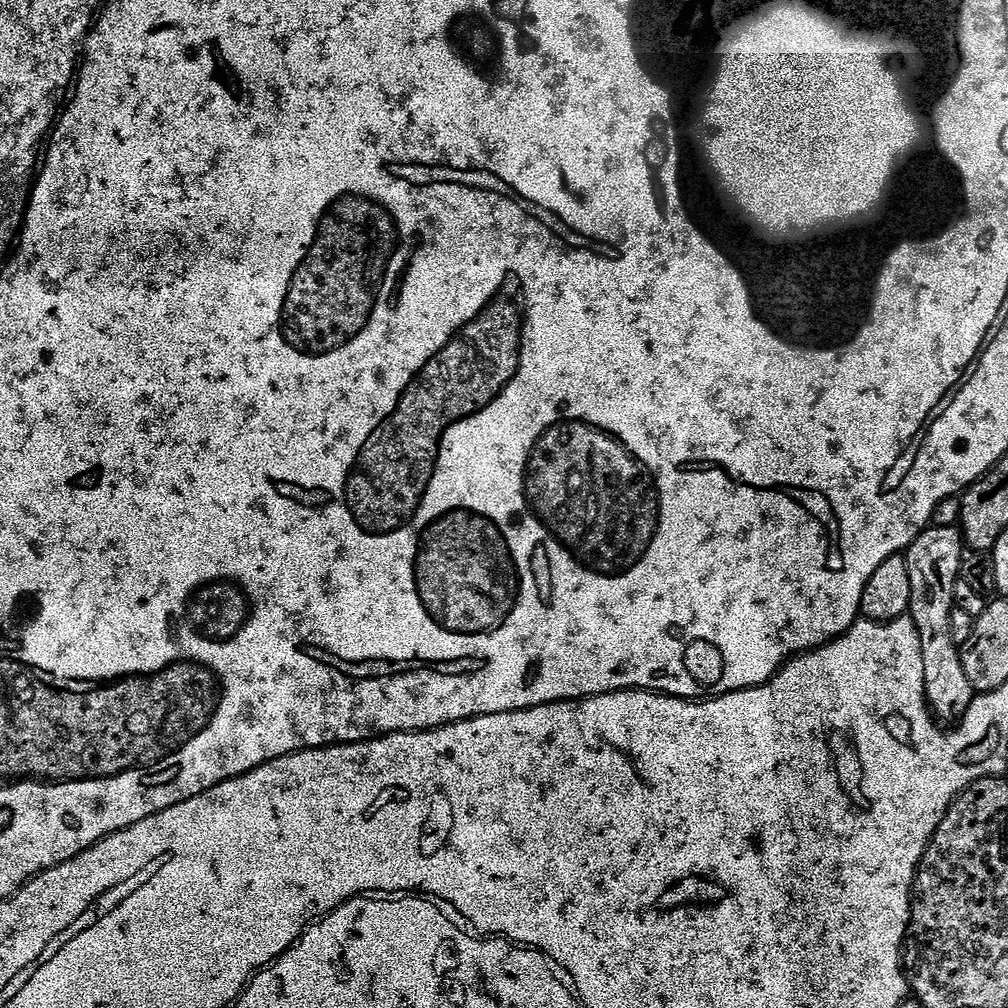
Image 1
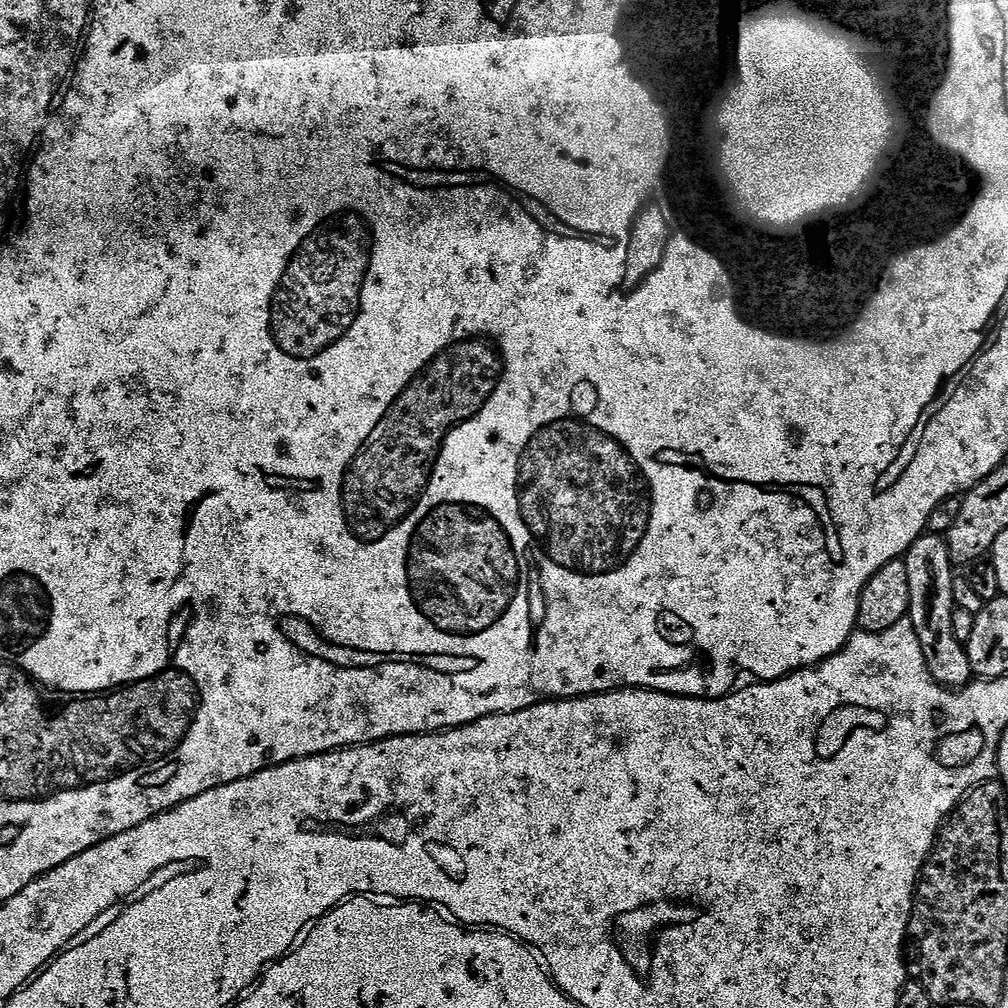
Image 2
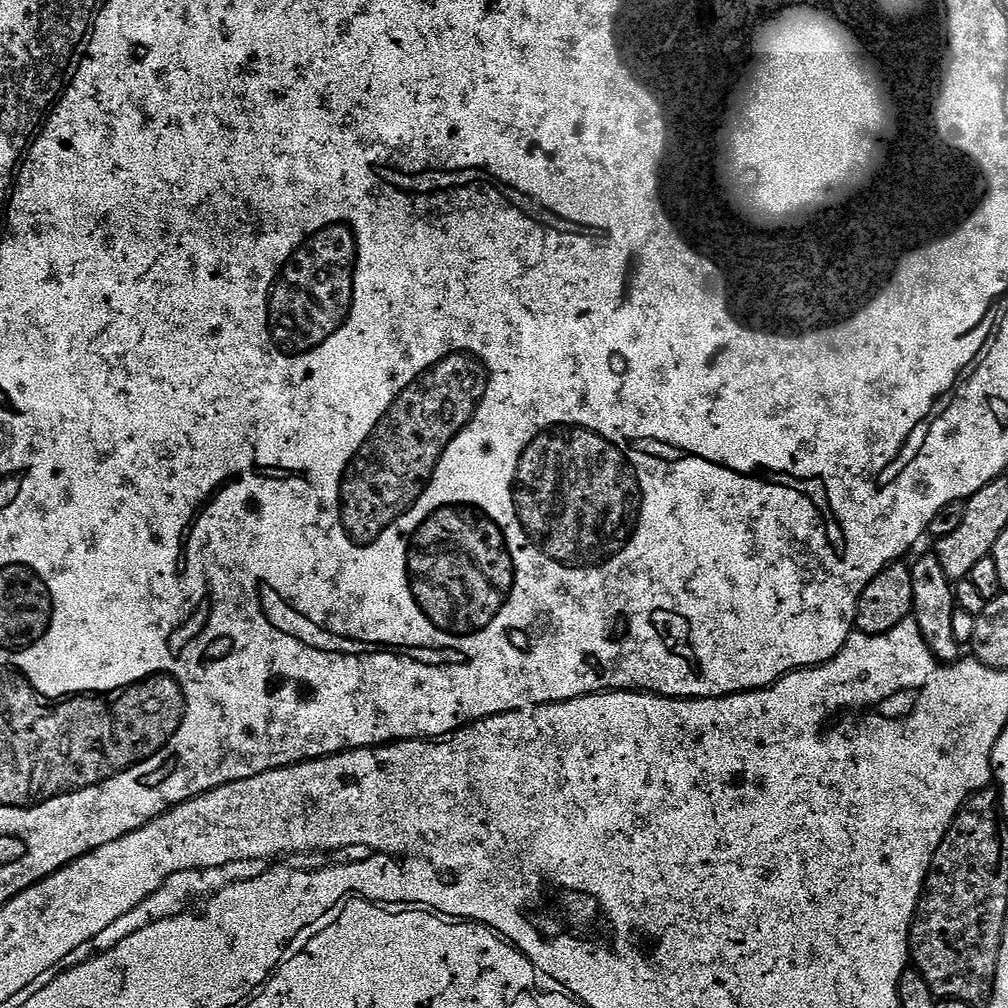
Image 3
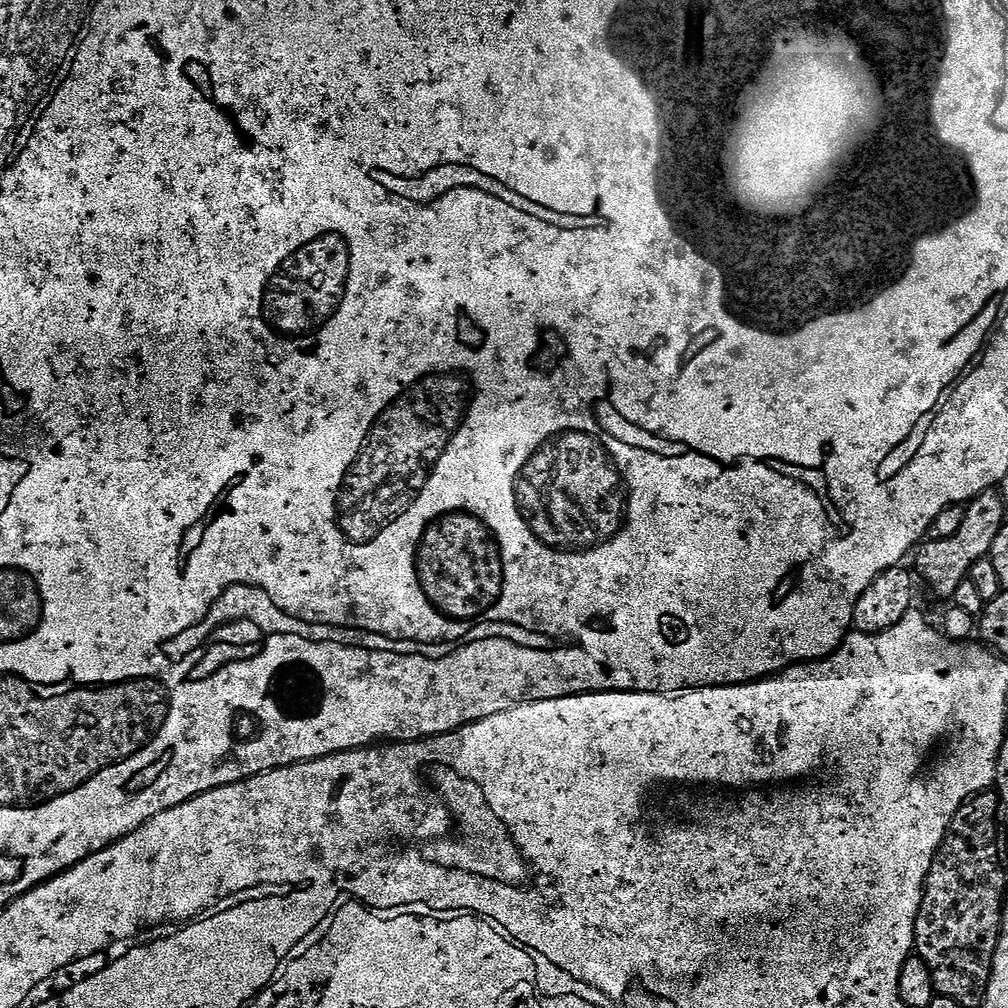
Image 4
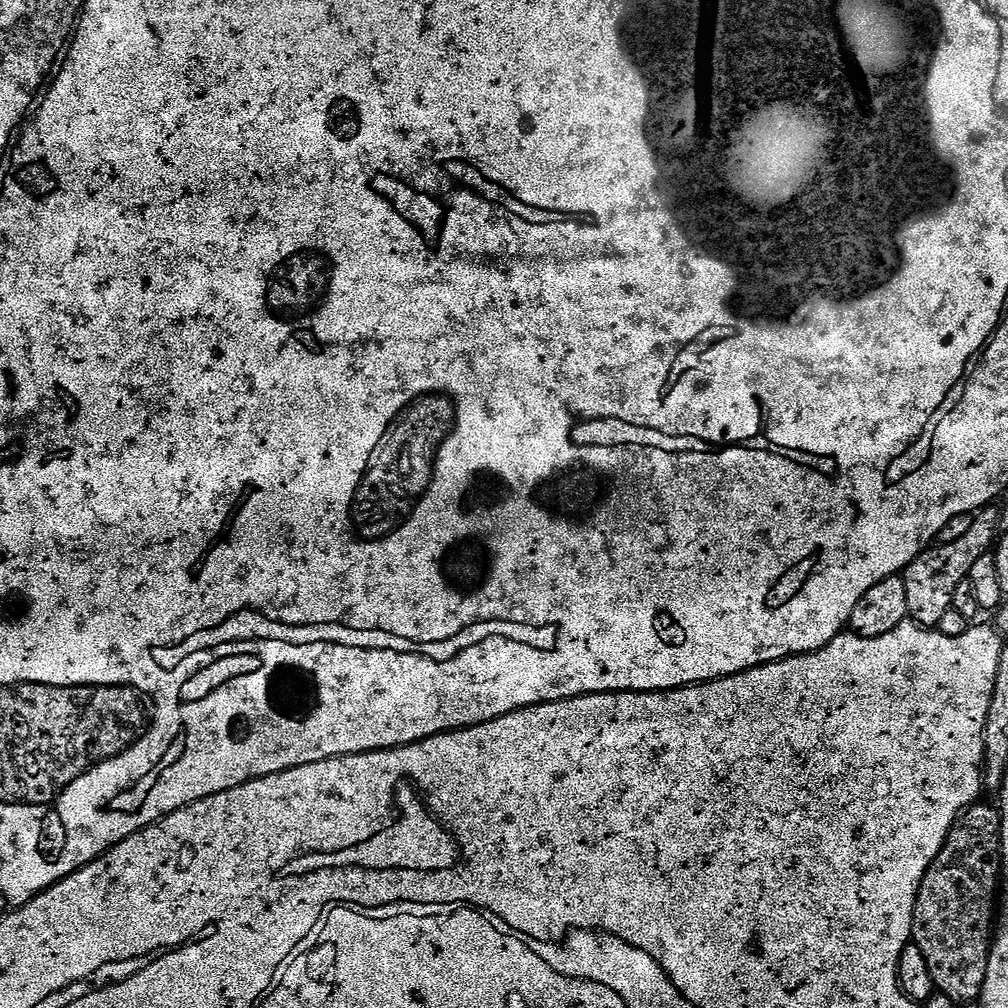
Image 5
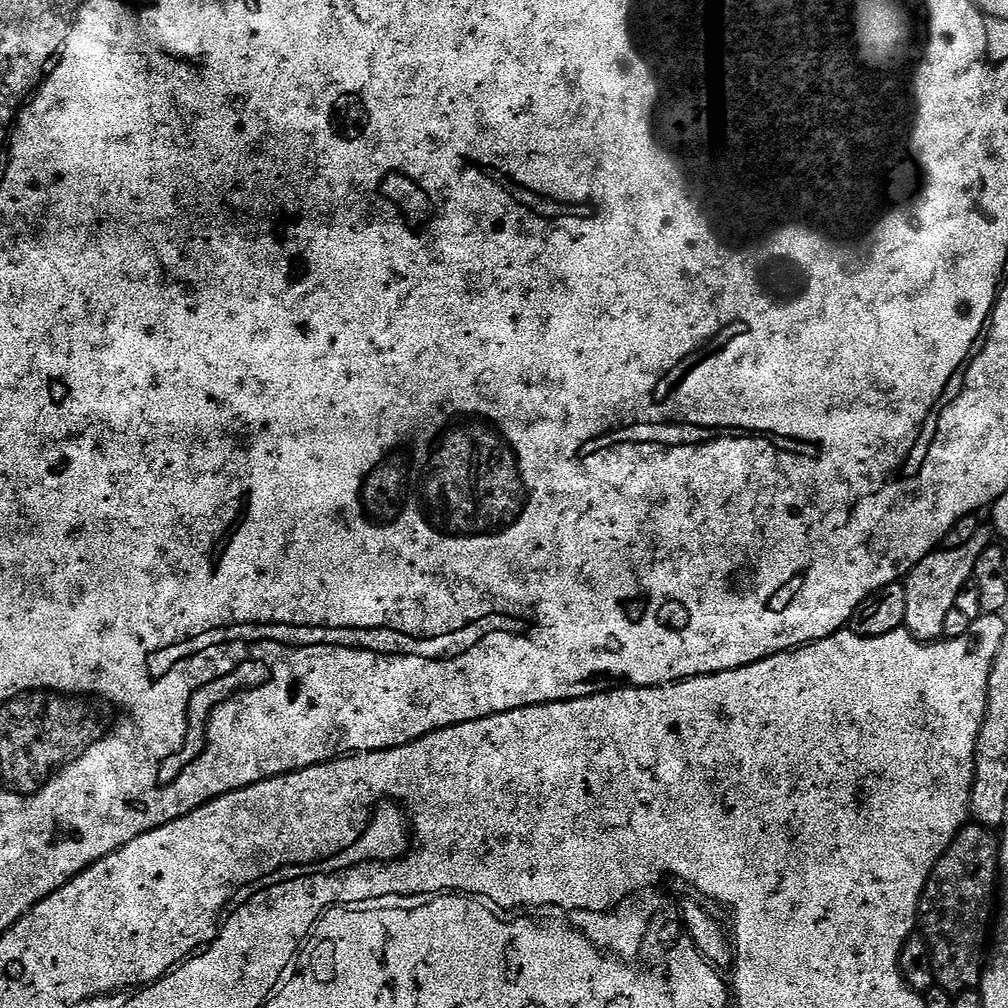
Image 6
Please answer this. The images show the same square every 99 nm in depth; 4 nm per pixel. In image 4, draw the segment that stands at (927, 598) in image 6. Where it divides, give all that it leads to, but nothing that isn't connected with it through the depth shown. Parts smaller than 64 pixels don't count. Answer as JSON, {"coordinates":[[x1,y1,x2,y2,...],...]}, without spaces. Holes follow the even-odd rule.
{"coordinates":[[991,488,982,494,978,494,967,507,965,507,965,518,956,534,951,535,950,538,943,538,941,541,925,539,923,543,919,545,918,551,915,553,915,556,917,555,917,569,915,568,915,571,918,573,918,576,918,571,920,571,920,576,924,579,925,586,928,587,934,595,950,596,950,598,955,597,958,586,960,586,964,580,968,579,968,572,974,566,974,562,985,559,985,557,991,553,992,547,994,546,994,538,998,538,998,530,1002,530,1005,522,1004,496,1000,493,1000,490]]}

